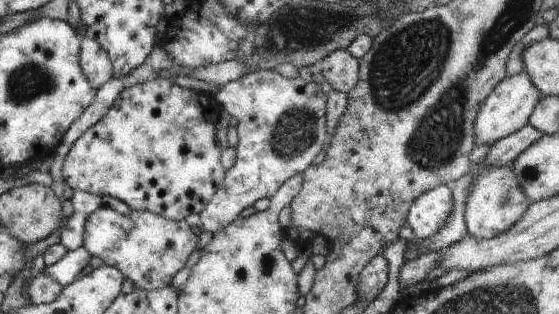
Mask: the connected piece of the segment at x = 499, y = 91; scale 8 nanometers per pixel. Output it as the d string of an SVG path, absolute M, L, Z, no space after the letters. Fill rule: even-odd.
M525 73L503 78L482 103L474 121L474 143L490 147L501 138L507 137L529 124L530 115L539 103L540 91Z

